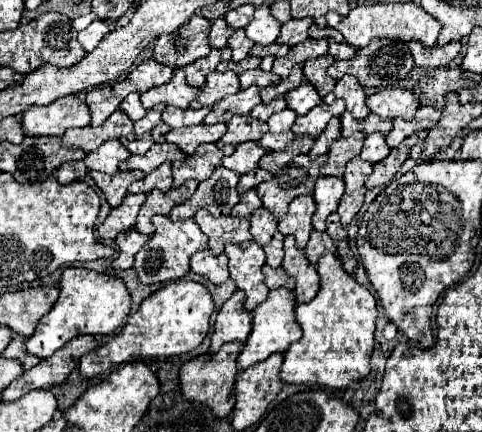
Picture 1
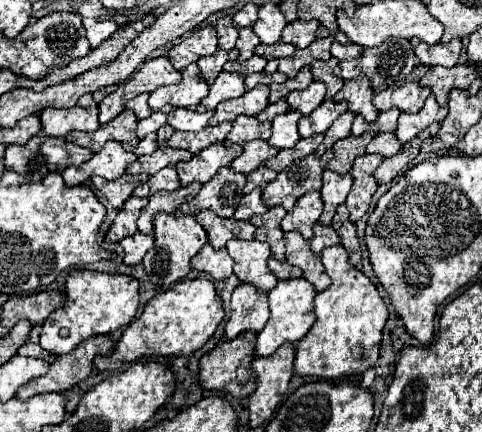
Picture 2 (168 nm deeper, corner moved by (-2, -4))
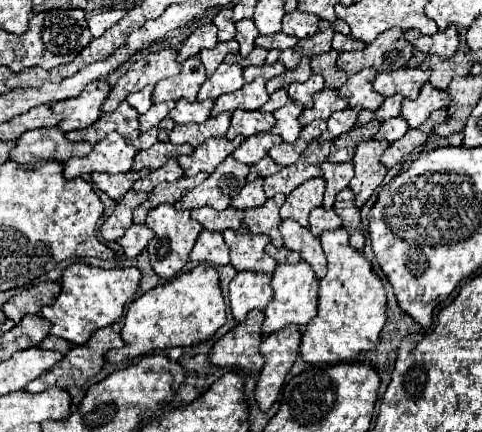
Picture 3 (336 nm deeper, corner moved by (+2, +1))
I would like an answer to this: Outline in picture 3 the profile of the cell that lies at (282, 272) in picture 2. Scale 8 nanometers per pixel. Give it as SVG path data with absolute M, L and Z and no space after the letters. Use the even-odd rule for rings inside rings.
M268 243L266 245L266 253L270 255L270 257L274 257L278 263L298 263L300 261L300 255L298 253L294 253L294 251L290 251L290 249L286 249L286 247L274 247L272 243Z

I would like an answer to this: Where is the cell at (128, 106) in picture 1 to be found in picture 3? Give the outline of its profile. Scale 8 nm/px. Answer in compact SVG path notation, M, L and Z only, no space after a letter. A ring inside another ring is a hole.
M148 85L132 95L128 95L128 103L138 111L138 113L146 113L150 107L152 107L152 91L154 91L154 85Z

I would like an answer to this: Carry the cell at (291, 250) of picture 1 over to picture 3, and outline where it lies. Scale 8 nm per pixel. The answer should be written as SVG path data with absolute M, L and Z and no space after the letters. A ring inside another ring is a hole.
M284 219L280 223L280 233L284 237L284 245L292 251L298 251L306 263L312 265L318 279L326 275L326 255L322 251L320 239L312 235L308 227L302 227L294 219Z

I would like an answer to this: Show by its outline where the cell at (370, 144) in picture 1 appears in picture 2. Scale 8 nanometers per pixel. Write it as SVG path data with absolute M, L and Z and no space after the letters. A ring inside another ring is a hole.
M386 132L386 134L376 134L372 138L372 142L366 146L366 150L370 154L380 154L380 156L394 156L398 150L402 148L402 144L396 140L396 134L394 132Z

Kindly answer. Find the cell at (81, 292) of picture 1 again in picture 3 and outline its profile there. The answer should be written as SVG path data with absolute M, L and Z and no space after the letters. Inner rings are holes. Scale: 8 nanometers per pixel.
M72 263L70 267L64 269L62 293L58 295L54 305L48 305L42 309L42 317L52 321L50 335L62 337L70 341L72 345L84 345L96 329L112 325L124 315L124 307L128 301L132 301L138 289L140 277L142 275L136 267L100 269L100 267L90 267L84 263Z

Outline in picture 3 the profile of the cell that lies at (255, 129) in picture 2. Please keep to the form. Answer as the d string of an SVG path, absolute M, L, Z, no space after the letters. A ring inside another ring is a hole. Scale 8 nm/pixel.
M236 109L236 111L232 113L232 121L230 121L230 129L228 129L226 137L228 137L228 139L234 139L236 135L252 137L252 135L256 135L256 133L270 131L274 123L276 123L276 119L274 119L272 113Z

